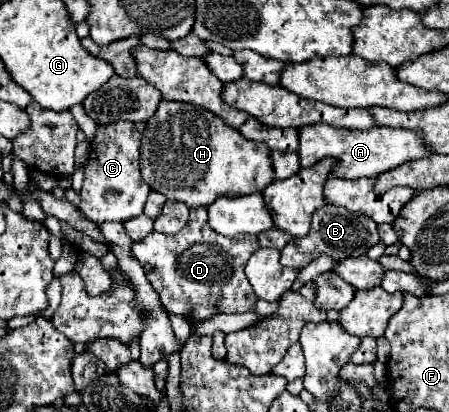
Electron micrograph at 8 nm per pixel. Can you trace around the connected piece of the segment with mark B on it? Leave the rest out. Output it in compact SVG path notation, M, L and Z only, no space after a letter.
M321 206L319 210L313 212L313 224L311 232L303 238L295 238L287 242L287 246L281 250L281 264L289 268L305 268L311 260L317 256L331 256L333 260L345 260L345 258L355 258L361 254L367 254L371 246L379 242L377 234L377 224L371 218L361 218L359 214L349 214L349 210L341 210L337 206Z

